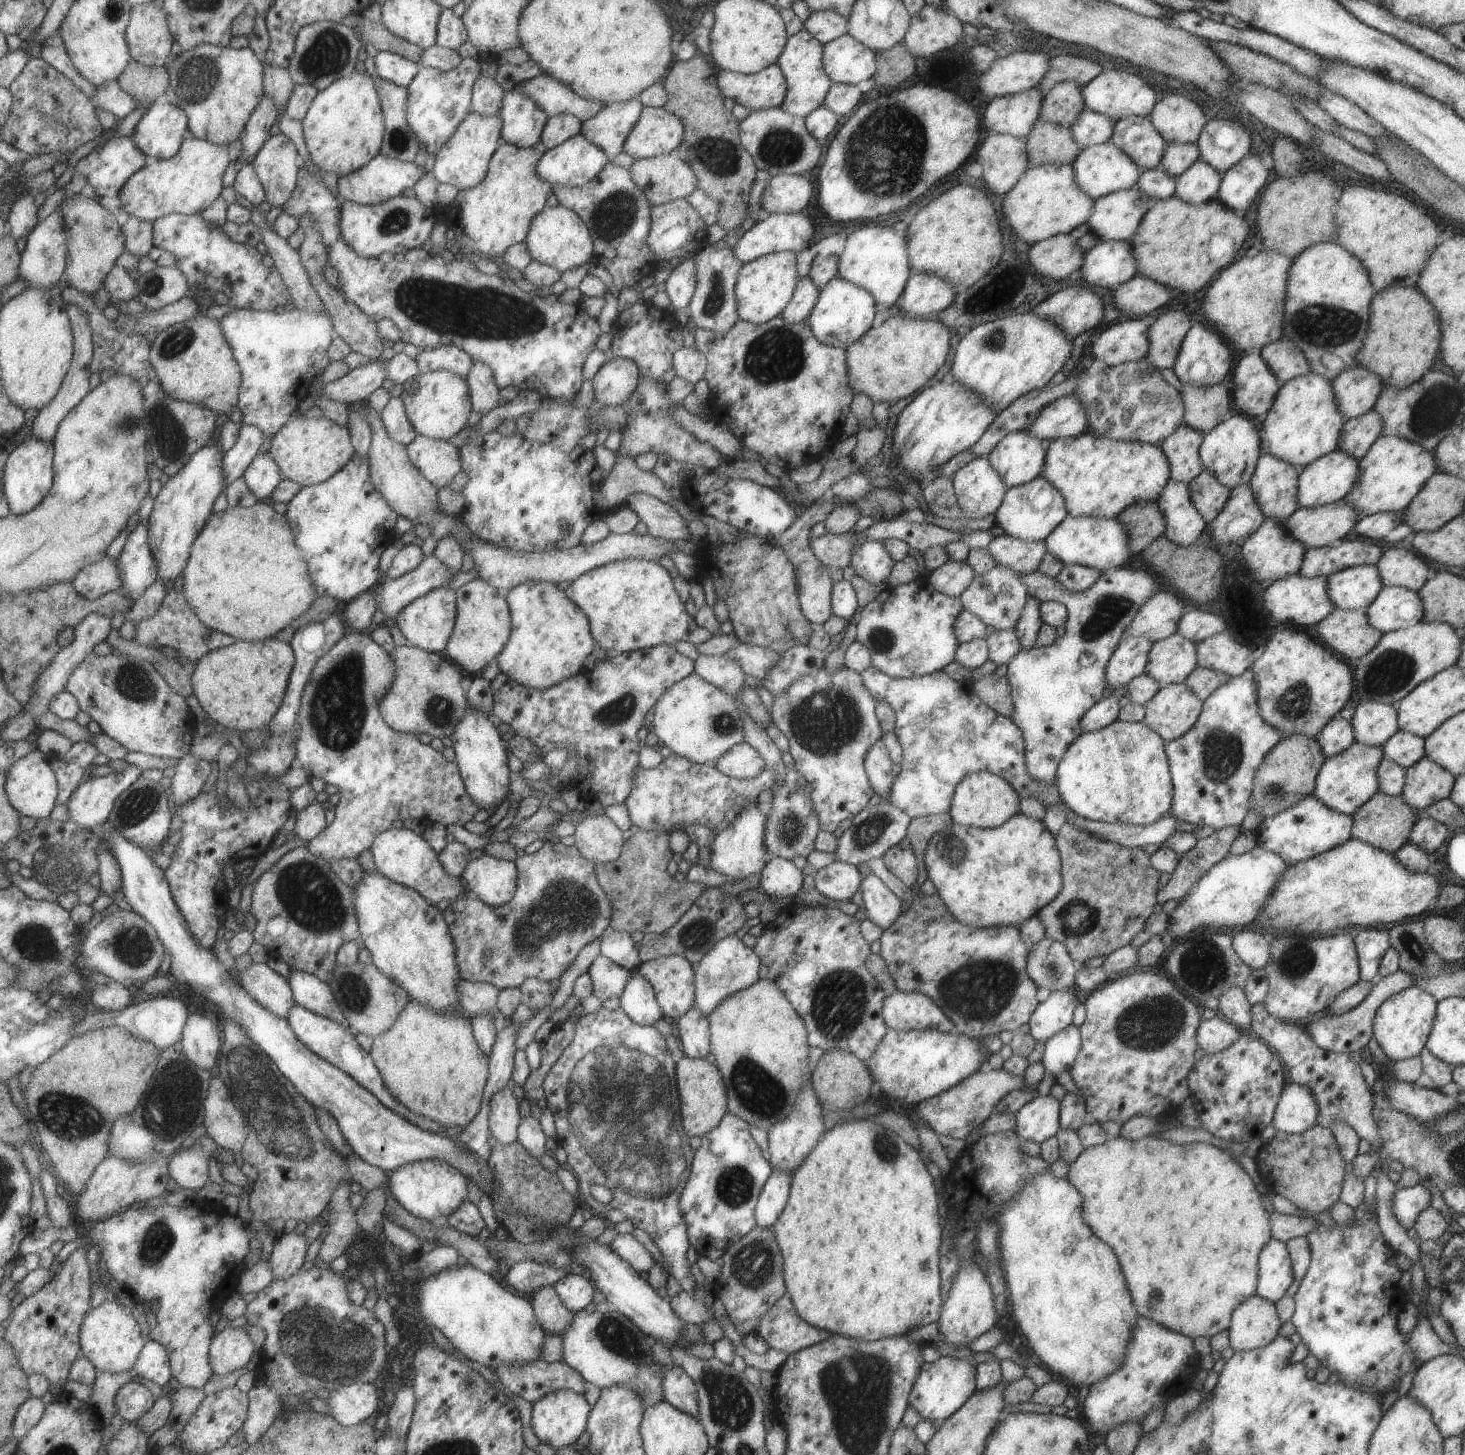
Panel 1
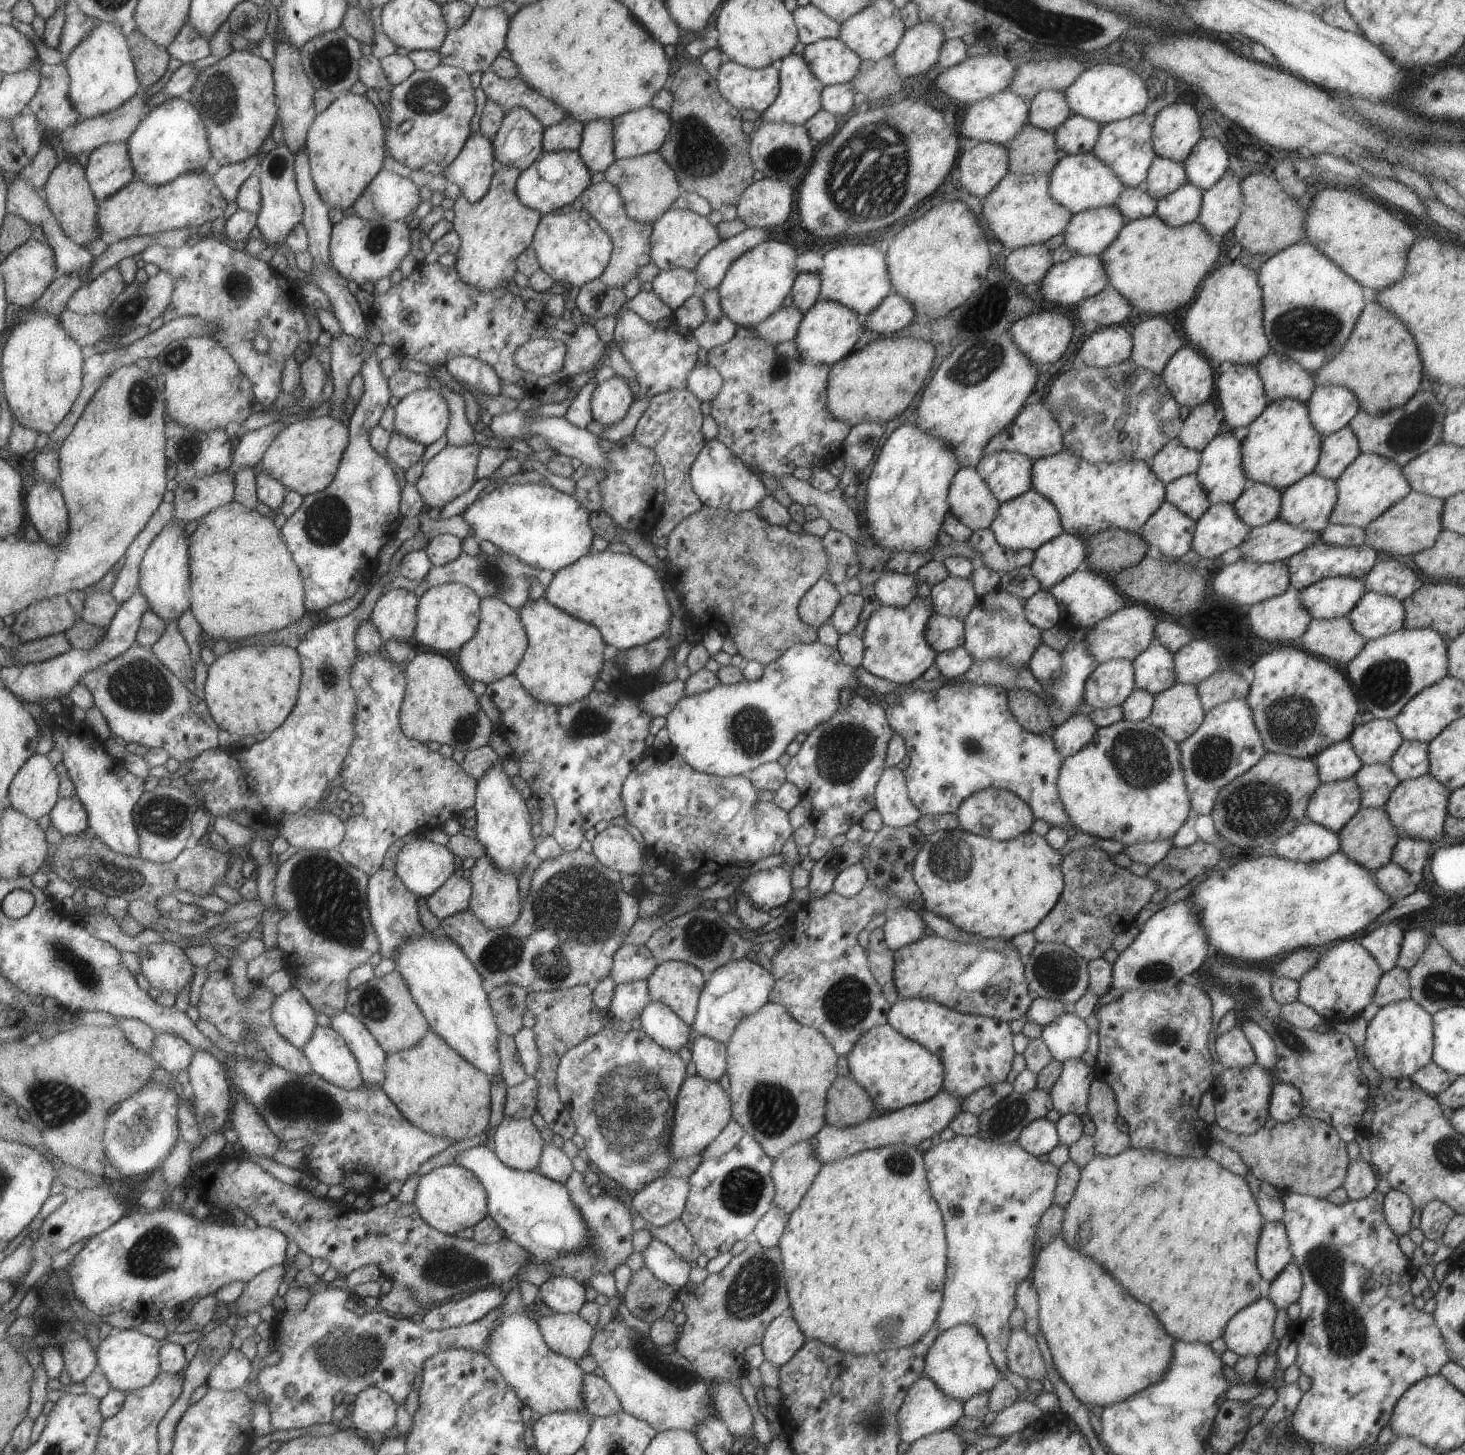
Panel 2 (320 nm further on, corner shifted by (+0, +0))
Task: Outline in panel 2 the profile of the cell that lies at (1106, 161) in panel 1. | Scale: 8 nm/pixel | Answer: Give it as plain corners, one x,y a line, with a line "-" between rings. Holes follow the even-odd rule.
1085,152
1075,155
1062,154
1049,176
1049,194
1051,198
1065,206
1071,215
1086,209
1116,205
1119,194
1124,190
1123,182
1107,168
1095,154

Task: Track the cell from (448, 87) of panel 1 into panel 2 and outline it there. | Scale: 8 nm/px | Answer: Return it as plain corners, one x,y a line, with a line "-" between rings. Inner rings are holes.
438,65
429,71
415,70
406,80
393,85
389,92
389,102
385,106
388,112
388,130
385,134
385,156
401,163
410,170
421,170
428,174
442,174
443,168
461,152
465,140
470,136
470,120
475,113
474,89
471,87
467,72
458,67
-
407,120
411,128
407,132
397,133
397,124

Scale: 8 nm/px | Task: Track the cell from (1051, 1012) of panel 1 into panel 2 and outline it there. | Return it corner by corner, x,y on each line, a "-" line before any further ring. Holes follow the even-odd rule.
1063,1012
1042,1027
1040,1038
1052,1059
1063,1063
1069,1058
1081,1058
1087,1050
1089,1033
1083,1019
1074,1013

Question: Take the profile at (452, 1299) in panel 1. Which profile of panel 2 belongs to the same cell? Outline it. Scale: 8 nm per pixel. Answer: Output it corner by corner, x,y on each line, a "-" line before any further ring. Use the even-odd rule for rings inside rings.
526,1313
503,1314
497,1318
489,1338
487,1354
491,1366
497,1368
501,1378
513,1388
524,1406
539,1415
565,1410
581,1410
586,1414
581,1386
583,1372
575,1361
555,1354
543,1341
536,1322
529,1319

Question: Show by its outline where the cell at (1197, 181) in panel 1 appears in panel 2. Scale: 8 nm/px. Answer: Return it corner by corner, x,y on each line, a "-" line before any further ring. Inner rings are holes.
1188,181
1180,185
1173,193
1157,201
1154,216
1161,218
1169,226
1181,226
1194,222
1199,216
1203,191

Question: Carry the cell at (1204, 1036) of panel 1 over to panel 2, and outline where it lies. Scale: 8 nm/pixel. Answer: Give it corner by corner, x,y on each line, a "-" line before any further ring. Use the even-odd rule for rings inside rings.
1238,1026
1217,1035
1215,1054
1225,1068
1240,1068
1256,1062
1251,1046

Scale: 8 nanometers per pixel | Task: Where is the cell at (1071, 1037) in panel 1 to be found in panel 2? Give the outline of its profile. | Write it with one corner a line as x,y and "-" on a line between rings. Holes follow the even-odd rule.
1069,1058
1061,1064
1061,1074
1049,1095
1052,1109
1063,1114
1083,1116
1087,1114
1088,1090
1094,1080
1094,1070
1091,1070
1081,1058

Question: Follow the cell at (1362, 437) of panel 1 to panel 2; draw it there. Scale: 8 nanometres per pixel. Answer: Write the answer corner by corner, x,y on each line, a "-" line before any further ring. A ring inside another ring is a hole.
1348,425
1323,437
1320,450
1314,472
1333,481
1360,454
1357,438

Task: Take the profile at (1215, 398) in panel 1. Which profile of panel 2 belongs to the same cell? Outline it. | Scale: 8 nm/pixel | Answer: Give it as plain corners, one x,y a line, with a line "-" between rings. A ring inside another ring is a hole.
1209,400
1189,409
1189,415
1182,421
1183,427
1176,438
1179,438
1179,442
1185,448
1201,453
1201,450
1209,444
1209,440
1213,440
1219,430
1220,422
1215,419
1215,412

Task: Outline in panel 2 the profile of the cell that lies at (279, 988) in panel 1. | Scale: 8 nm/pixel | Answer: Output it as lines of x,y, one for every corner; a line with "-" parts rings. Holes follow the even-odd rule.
292,986
273,998
270,1011
275,1032
299,1050
313,1034
313,1028
318,1026
314,1009
301,992

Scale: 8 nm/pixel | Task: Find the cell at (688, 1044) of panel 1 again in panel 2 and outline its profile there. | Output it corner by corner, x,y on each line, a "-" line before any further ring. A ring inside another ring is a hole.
701,1034
695,1036
691,1044
691,1056
696,1074
705,1080
718,1082
719,1078
726,1073
725,1045
707,1036

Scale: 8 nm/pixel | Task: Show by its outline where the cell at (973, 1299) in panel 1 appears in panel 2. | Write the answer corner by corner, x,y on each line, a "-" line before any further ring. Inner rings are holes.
957,1324
939,1333
925,1354
922,1373
945,1396
963,1403
977,1392
990,1392
1000,1378
991,1356
987,1353
985,1340
971,1324

